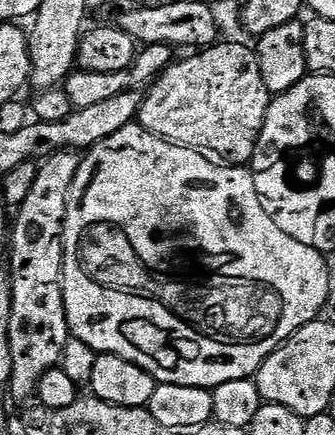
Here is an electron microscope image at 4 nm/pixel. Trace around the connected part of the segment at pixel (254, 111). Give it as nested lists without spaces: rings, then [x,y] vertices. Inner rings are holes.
[[[224,43],[197,51],[197,56],[177,59],[156,77],[143,93],[138,123],[171,144],[195,148],[232,166],[248,166],[266,122],[270,93],[262,82],[255,51],[249,45]]]

